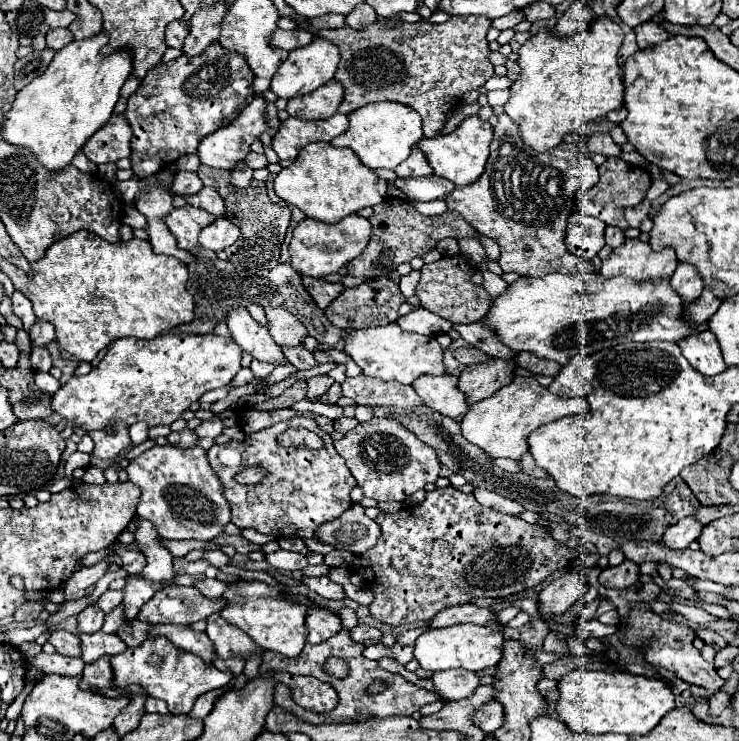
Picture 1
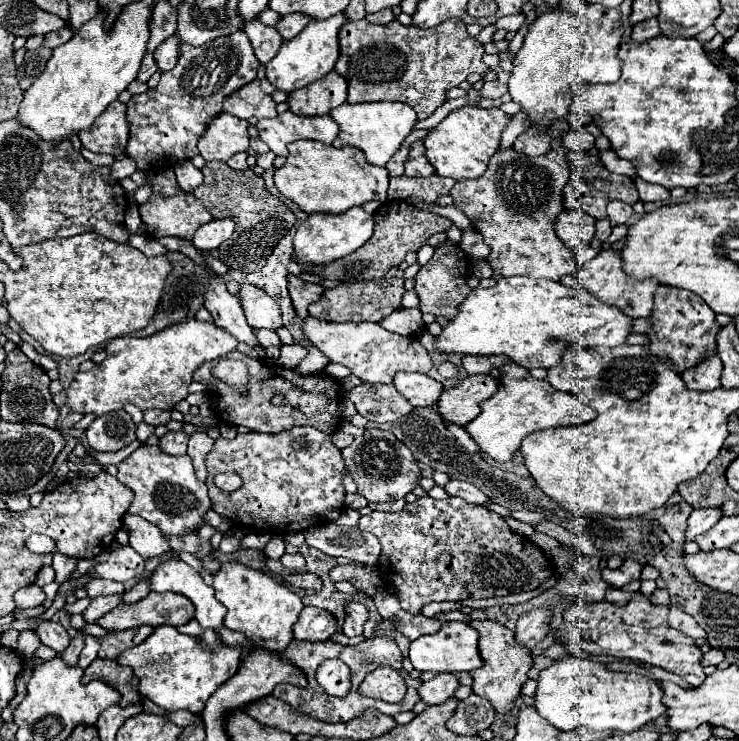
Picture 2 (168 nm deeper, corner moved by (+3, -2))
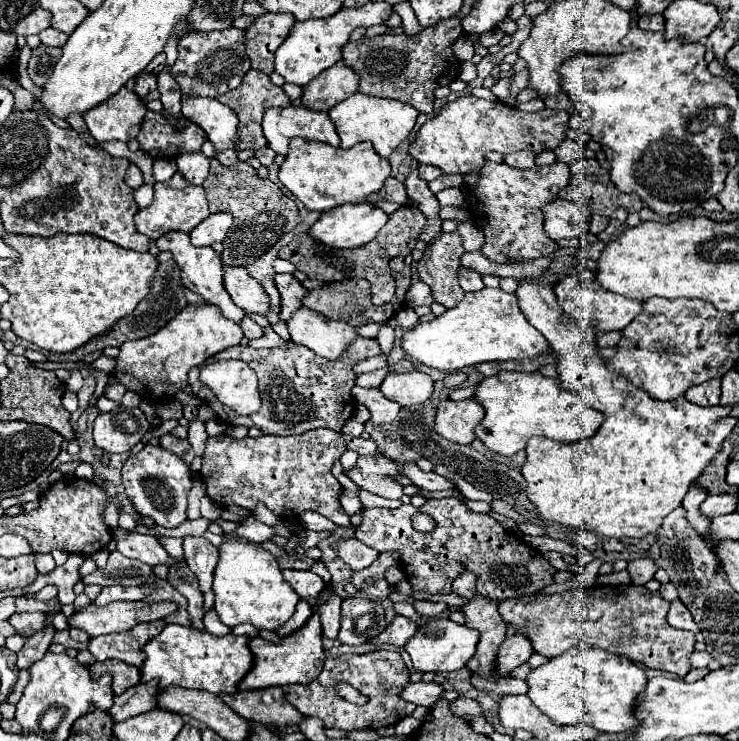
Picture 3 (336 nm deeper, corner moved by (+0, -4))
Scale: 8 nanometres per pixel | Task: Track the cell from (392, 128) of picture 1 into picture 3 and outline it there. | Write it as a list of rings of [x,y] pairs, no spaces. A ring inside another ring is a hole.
[[[355,92],[353,96],[349,96],[347,100],[339,102],[329,110],[329,118],[335,124],[337,134],[341,138],[341,148],[351,148],[359,142],[369,140],[373,142],[373,148],[377,150],[377,154],[381,154],[383,158],[387,158],[411,134],[417,114],[419,112],[413,106],[403,104],[399,100],[373,98],[361,92]]]

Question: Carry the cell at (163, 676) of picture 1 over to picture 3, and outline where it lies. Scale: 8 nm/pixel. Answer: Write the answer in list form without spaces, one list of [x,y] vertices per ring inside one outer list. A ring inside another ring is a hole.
[[[167,624],[165,630],[145,644],[147,660],[141,670],[141,682],[159,678],[159,686],[183,686],[191,690],[207,690],[213,694],[233,694],[239,682],[253,666],[253,652],[249,650],[249,636],[213,636],[195,628]]]

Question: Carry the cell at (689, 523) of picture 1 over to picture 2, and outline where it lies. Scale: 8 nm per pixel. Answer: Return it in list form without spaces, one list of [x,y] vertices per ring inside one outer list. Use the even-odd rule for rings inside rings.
[[[700,508],[700,510],[692,510],[692,514],[688,518],[686,540],[694,540],[696,536],[708,532],[720,518],[722,518],[720,508]]]

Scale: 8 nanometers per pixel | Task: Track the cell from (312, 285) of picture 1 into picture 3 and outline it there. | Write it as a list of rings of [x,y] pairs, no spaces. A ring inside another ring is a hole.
[[[275,274],[275,284],[281,294],[279,316],[283,320],[287,320],[289,314],[293,314],[293,310],[297,310],[297,306],[301,306],[301,298],[307,294],[307,290],[291,274]]]

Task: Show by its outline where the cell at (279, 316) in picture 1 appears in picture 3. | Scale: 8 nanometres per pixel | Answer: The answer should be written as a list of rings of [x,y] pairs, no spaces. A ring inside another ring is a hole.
[[[223,266],[223,282],[225,282],[225,290],[241,310],[267,314],[269,296],[265,294],[263,286],[253,276],[249,276],[245,268]]]

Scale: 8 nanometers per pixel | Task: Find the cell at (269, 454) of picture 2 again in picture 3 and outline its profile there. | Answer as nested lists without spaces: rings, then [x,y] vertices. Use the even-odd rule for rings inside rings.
[[[321,428],[303,432],[299,436],[259,436],[259,438],[245,436],[241,440],[221,434],[207,440],[205,454],[203,454],[203,482],[207,486],[207,496],[213,498],[219,506],[237,504],[247,510],[253,510],[259,502],[263,502],[287,524],[297,524],[299,522],[297,518],[301,516],[303,510],[317,510],[337,526],[351,526],[351,516],[341,510],[339,496],[337,496],[341,484],[331,474],[333,462],[339,460],[345,450],[347,444],[341,432],[321,430]]]

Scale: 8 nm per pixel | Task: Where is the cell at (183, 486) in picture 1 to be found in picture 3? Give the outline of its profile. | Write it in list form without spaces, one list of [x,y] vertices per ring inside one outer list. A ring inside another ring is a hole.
[[[145,446],[123,464],[125,494],[141,516],[149,516],[157,526],[175,528],[187,520],[187,490],[191,488],[191,470],[173,452],[161,446]]]

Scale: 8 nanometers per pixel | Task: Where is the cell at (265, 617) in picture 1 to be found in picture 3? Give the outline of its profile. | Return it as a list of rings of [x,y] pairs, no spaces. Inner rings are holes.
[[[233,536],[227,538],[219,546],[219,562],[215,568],[213,580],[215,592],[215,610],[225,626],[237,626],[243,622],[251,622],[255,628],[277,630],[277,626],[285,624],[299,602],[299,596],[293,588],[283,580],[277,558],[267,552],[261,544],[247,542],[245,538]]]

